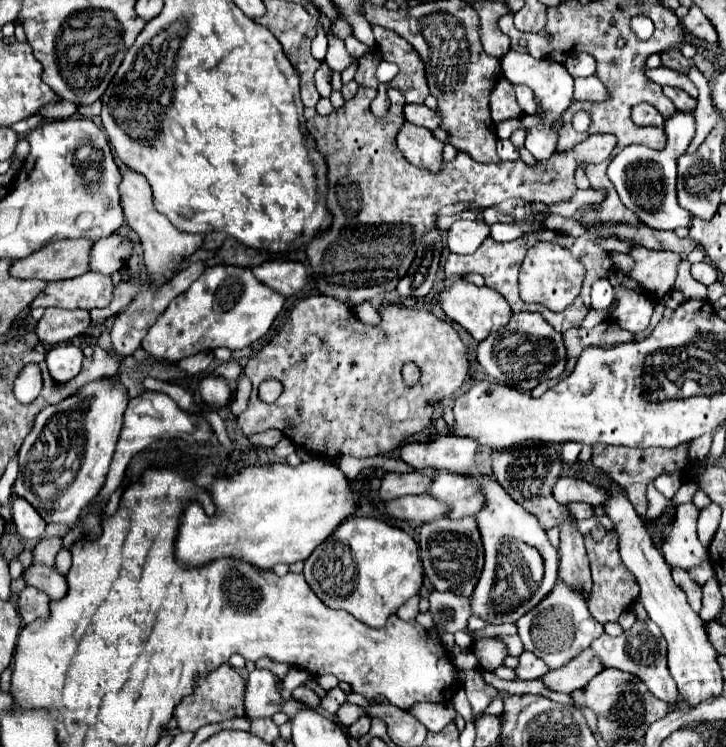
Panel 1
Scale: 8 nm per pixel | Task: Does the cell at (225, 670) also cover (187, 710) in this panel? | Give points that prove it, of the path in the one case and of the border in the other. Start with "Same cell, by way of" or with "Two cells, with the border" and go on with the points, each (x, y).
Same cell, by way of (216, 684), (206, 700)

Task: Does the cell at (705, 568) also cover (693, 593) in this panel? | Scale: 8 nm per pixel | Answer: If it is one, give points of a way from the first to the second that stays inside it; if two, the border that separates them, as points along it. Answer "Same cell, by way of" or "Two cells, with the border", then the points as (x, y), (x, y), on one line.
Two cells, with the border (686, 571), (687, 574), (697, 584), (699, 584), (699, 586), (702, 587)

